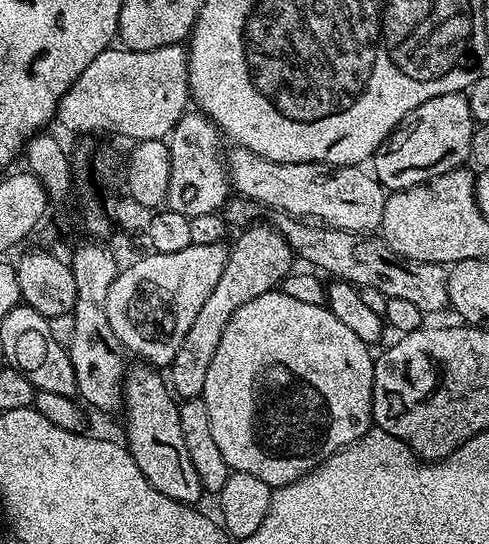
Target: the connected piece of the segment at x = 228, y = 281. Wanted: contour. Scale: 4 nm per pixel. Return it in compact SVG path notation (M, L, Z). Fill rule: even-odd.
M253 223L243 230L244 233L236 242L231 242L226 259L226 267L218 278L214 291L202 303L202 308L194 318L190 331L182 339L178 353L174 355L171 365L167 366L166 377L170 388L177 398L196 399L206 387L206 371L210 368L210 359L214 359L214 351L218 351L218 339L222 339L222 331L226 331L226 323L230 323L230 315L242 307L242 303L250 303L250 299L258 299L258 295L273 292L283 281L284 276L293 272L294 254L288 241L279 228Z

